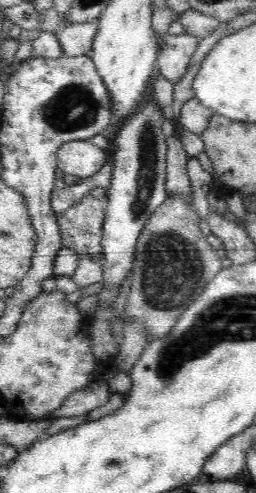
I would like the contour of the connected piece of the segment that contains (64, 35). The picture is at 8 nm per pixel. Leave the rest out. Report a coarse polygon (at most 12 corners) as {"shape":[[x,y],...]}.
{"shape":[[68,24],[55,33],[62,52],[82,56],[92,48],[97,24]]}

